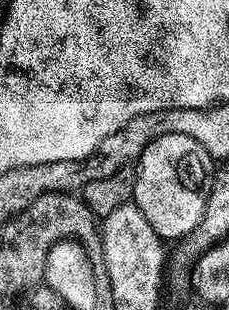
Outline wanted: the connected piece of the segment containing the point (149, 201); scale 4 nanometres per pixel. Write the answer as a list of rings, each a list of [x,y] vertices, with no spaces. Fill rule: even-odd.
[[[166,133],[166,137],[158,137],[146,145],[139,159],[135,160],[136,180],[134,181],[134,193],[131,202],[150,221],[150,229],[158,233],[165,241],[178,241],[188,235],[198,225],[198,221],[204,212],[206,198],[206,184],[210,179],[209,160],[206,158],[202,145],[194,141],[194,137],[186,137],[182,133]]]

